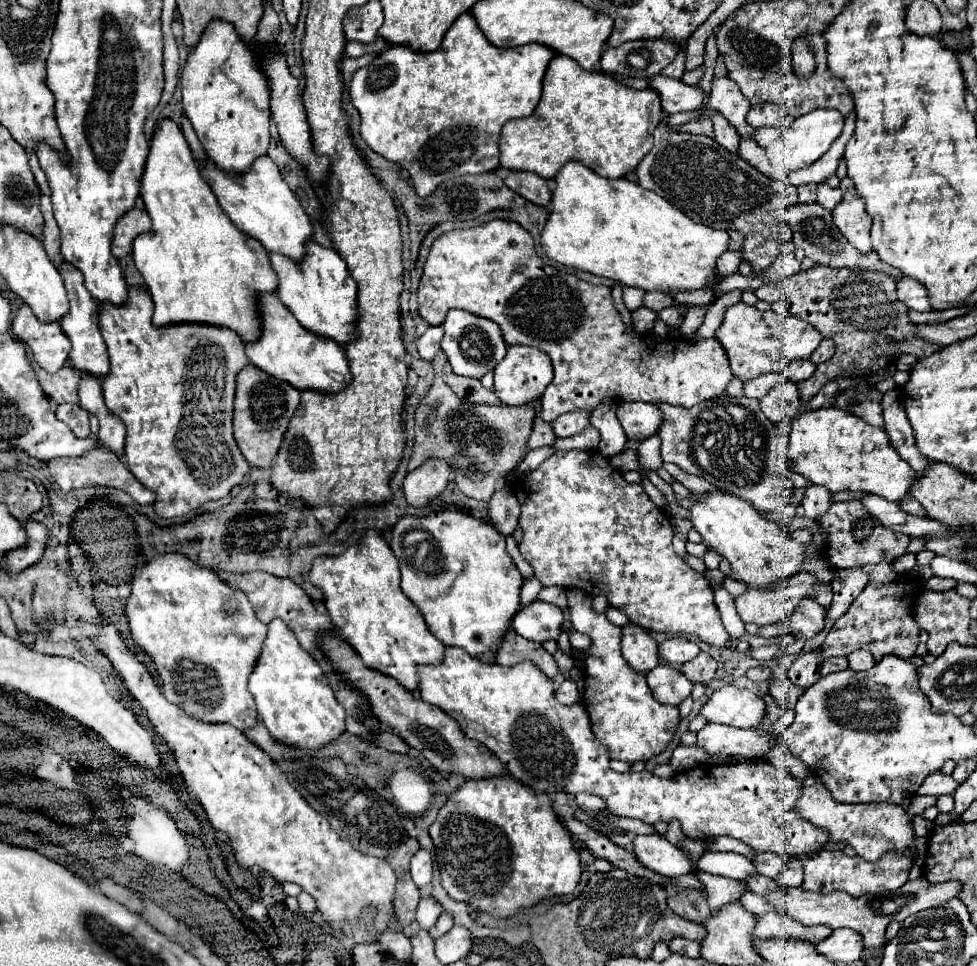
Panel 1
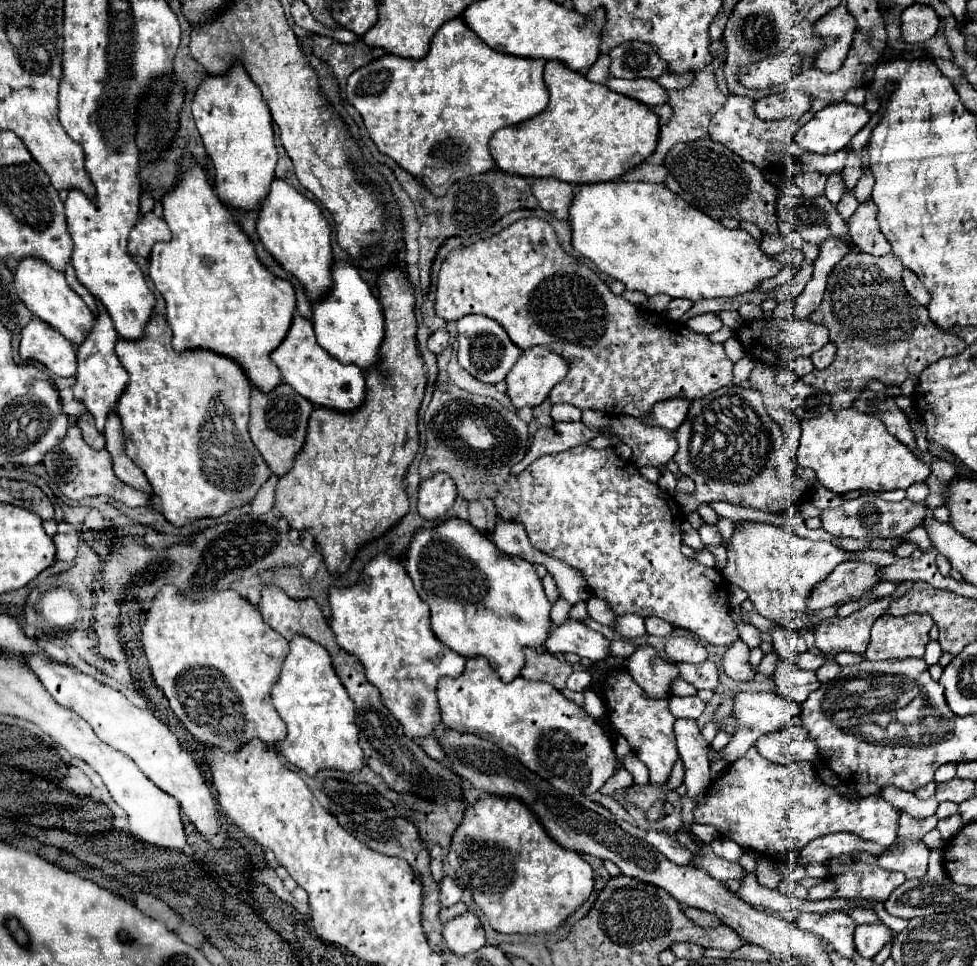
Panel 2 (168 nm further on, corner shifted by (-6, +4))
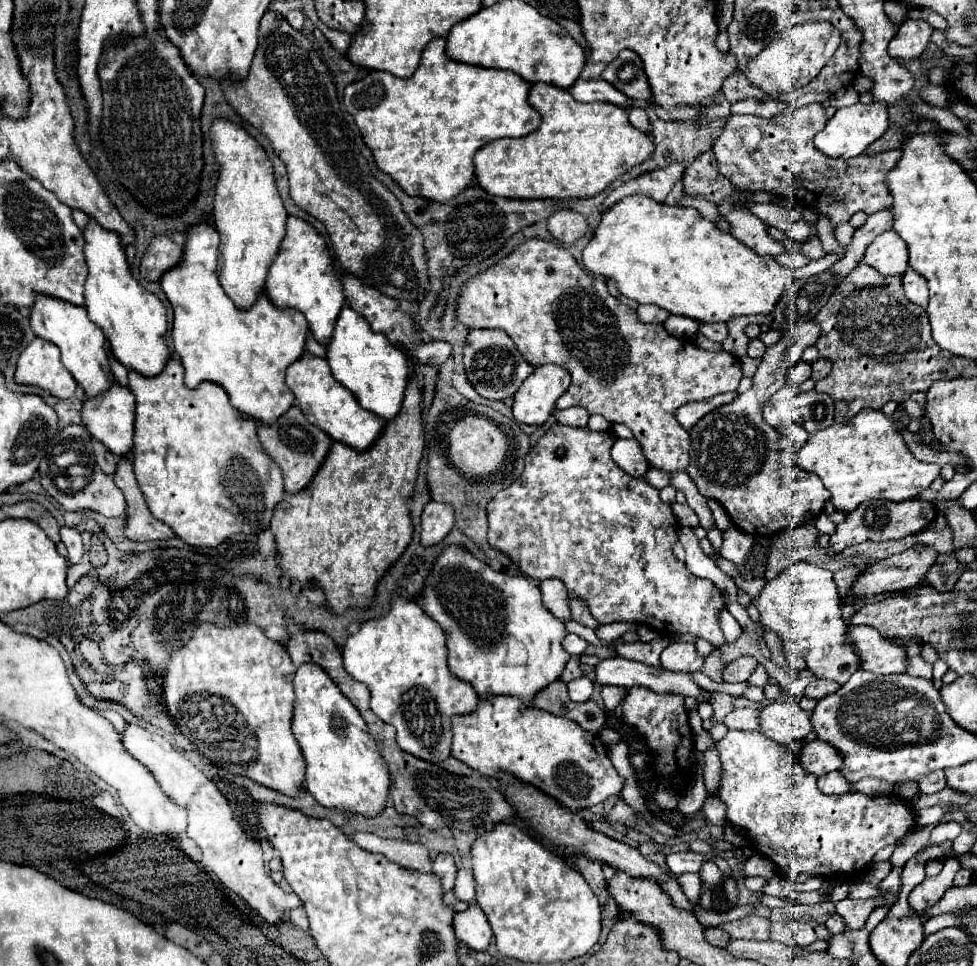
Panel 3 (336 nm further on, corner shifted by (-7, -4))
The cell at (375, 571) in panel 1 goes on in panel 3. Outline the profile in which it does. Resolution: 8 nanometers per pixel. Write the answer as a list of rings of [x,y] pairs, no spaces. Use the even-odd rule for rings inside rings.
[[[394,599],[390,613],[366,621],[346,639],[342,649],[346,671],[370,689],[370,709],[386,723],[394,725],[396,741],[402,751],[428,763],[442,763],[452,755],[452,717],[470,715],[476,711],[478,695],[470,683],[464,683],[448,671],[446,635],[434,619],[430,619],[416,601]]]

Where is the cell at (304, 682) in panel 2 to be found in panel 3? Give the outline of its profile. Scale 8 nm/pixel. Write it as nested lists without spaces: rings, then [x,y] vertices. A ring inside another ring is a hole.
[[[304,663],[298,667],[294,677],[294,691],[296,691],[296,703],[294,703],[292,731],[306,759],[306,789],[320,805],[338,809],[344,815],[364,815],[364,817],[380,815],[390,799],[392,775],[386,759],[378,751],[376,739],[368,733],[366,721],[362,719],[358,709],[342,695],[342,691],[326,675],[326,671],[322,671],[322,667],[314,663]]]

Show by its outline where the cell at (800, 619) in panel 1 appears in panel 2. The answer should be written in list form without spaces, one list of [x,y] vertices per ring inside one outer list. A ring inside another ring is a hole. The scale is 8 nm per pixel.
[[[903,581],[893,595],[881,597],[867,607],[863,607],[859,613],[853,613],[845,617],[843,621],[839,617],[823,619],[819,625],[815,625],[815,647],[823,653],[829,651],[853,651],[853,653],[865,653],[869,643],[869,629],[877,617],[887,613],[889,605],[897,601],[905,591],[909,591],[913,581]]]

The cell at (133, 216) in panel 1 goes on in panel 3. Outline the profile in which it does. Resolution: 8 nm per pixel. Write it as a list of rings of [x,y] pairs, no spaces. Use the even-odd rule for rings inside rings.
[[[164,235],[154,237],[154,241],[150,243],[150,247],[140,263],[140,275],[146,281],[160,281],[160,275],[164,275],[172,267],[176,267],[176,263],[180,263],[182,253],[184,253],[184,249],[180,245],[176,245],[172,239],[164,237]]]

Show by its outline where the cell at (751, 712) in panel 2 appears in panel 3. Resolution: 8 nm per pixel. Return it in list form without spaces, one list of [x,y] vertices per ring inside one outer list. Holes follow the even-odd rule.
[[[774,701],[760,711],[762,735],[774,739],[780,745],[802,741],[812,731],[810,711],[804,711],[798,703]]]

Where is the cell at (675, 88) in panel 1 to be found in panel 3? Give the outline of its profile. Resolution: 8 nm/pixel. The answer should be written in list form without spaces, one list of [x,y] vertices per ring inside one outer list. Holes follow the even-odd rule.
[[[578,79],[568,91],[576,101],[582,101],[582,103],[606,101],[606,103],[614,103],[614,105],[626,105],[626,101],[628,101],[626,95],[622,95],[616,87],[612,87],[604,79],[594,79],[594,81]]]

